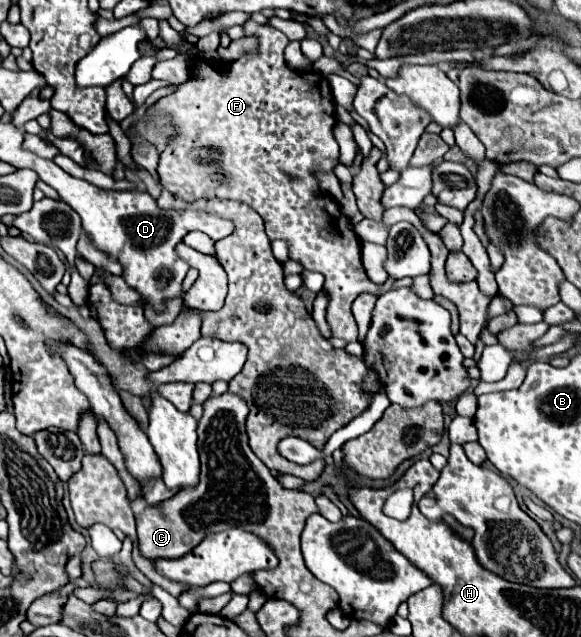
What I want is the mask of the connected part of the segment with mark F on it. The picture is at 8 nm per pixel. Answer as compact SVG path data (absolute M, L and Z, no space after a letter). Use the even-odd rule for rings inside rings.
M248 21L244 23L244 35L250 37L258 37L258 53L250 53L250 55L242 55L238 61L234 61L230 65L230 73L222 71L222 69L216 69L216 65L208 63L208 61L198 61L196 67L192 69L192 79L188 83L182 83L182 85L174 85L172 89L176 89L172 95L160 99L156 105L152 105L148 109L148 115L152 117L158 117L162 113L170 115L172 117L172 127L176 131L176 135L172 137L172 143L166 147L166 151L160 155L160 165L158 165L158 175L160 175L160 183L164 189L168 189L170 193L174 193L176 197L184 199L184 201L196 201L196 199L208 199L208 197L220 197L220 199L236 199L236 201L242 201L242 203L248 203L262 219L264 219L264 227L266 227L266 235L270 239L284 239L290 243L290 259L296 259L304 265L304 269L308 271L318 271L326 277L326 283L324 283L324 293L330 297L330 303L328 303L328 313L326 313L326 321L332 329L332 335L334 337L340 337L344 341L356 341L358 339L358 327L356 327L356 321L354 321L354 315L352 315L352 301L368 291L368 293L378 293L378 291L386 291L392 287L392 279L386 281L386 285L378 287L374 285L364 267L362 267L362 261L360 261L360 241L356 237L354 231L348 229L348 217L342 215L338 203L334 199L330 199L328 195L324 195L318 187L318 181L314 177L312 171L332 171L338 163L338 143L334 139L334 125L336 125L336 107L334 107L334 97L330 93L330 83L328 79L322 75L322 73L316 73L316 71L296 71L296 69L290 69L286 63L284 63L284 49L286 45L290 43L288 37L274 29L274 27L266 27L266 25L258 25L256 21ZM208 149L212 149L212 153L216 153L216 161L200 161L200 157L204 157L204 153L208 153Z

